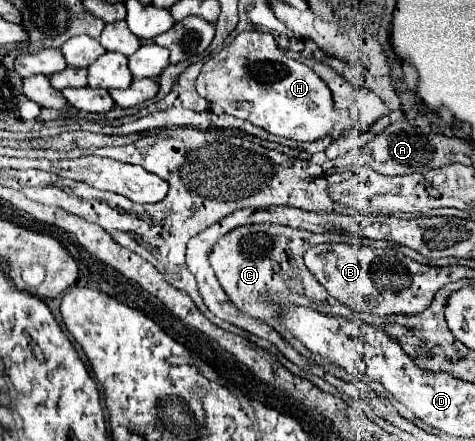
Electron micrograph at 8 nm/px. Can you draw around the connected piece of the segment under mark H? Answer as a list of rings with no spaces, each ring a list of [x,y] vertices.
[[[238,32],[218,56],[202,66],[194,88],[202,98],[218,104],[226,114],[298,142],[324,138],[338,122],[338,110],[334,108],[328,86],[312,68],[288,58],[274,36],[266,32]]]

